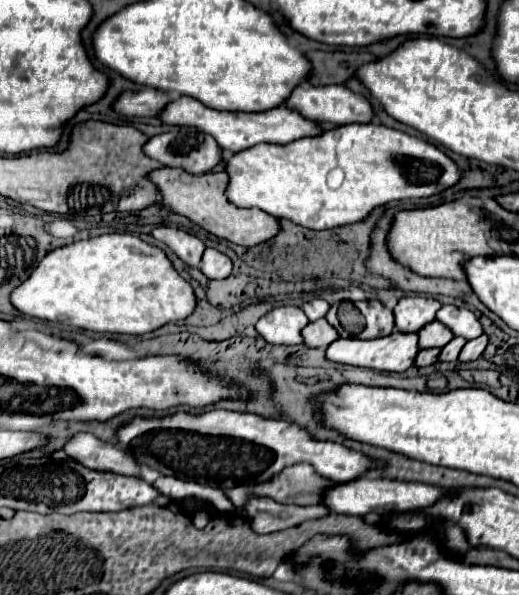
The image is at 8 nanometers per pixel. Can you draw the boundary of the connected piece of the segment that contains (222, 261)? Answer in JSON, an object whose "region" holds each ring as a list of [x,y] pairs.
{"region":[[[207,248],[201,260],[201,270],[207,278],[227,278],[233,270],[233,264],[229,256],[225,256],[223,252],[215,248]]]}

